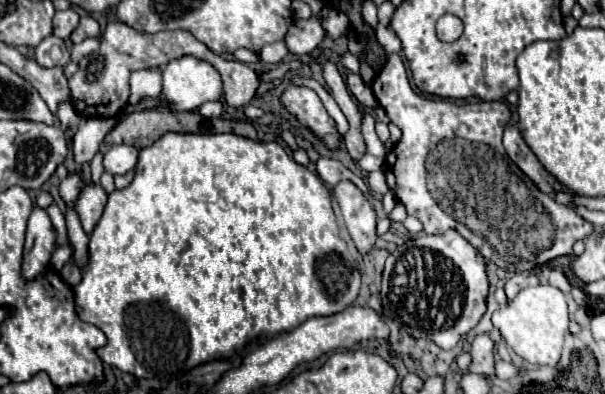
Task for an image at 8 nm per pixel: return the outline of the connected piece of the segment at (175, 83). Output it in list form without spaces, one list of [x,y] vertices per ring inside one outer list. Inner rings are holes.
[[[192,55],[172,59],[166,69],[162,71],[162,93],[160,93],[160,103],[168,105],[174,113],[184,113],[184,111],[196,111],[202,103],[208,101],[222,101],[222,79],[220,73],[206,61],[196,59]]]

